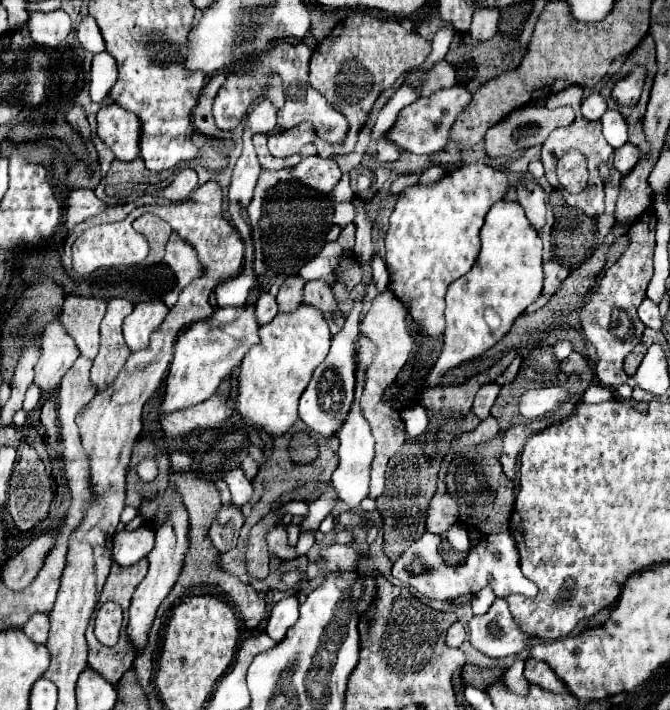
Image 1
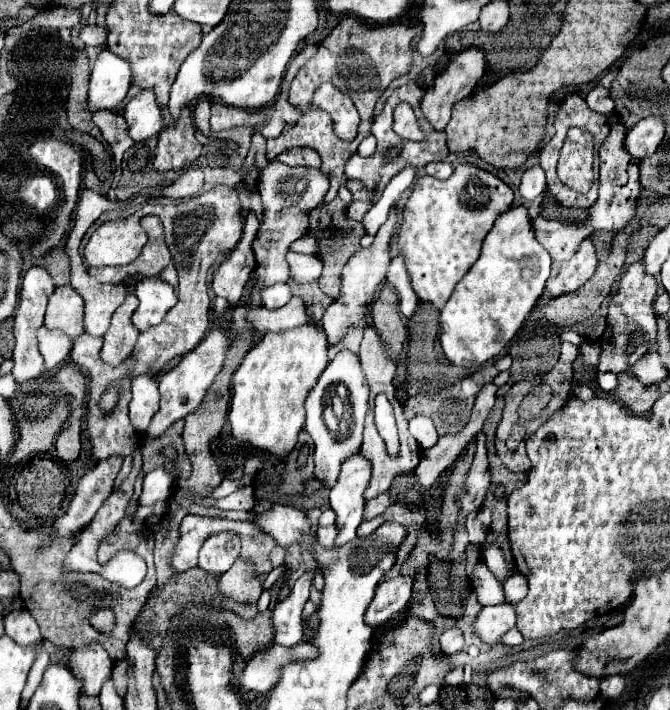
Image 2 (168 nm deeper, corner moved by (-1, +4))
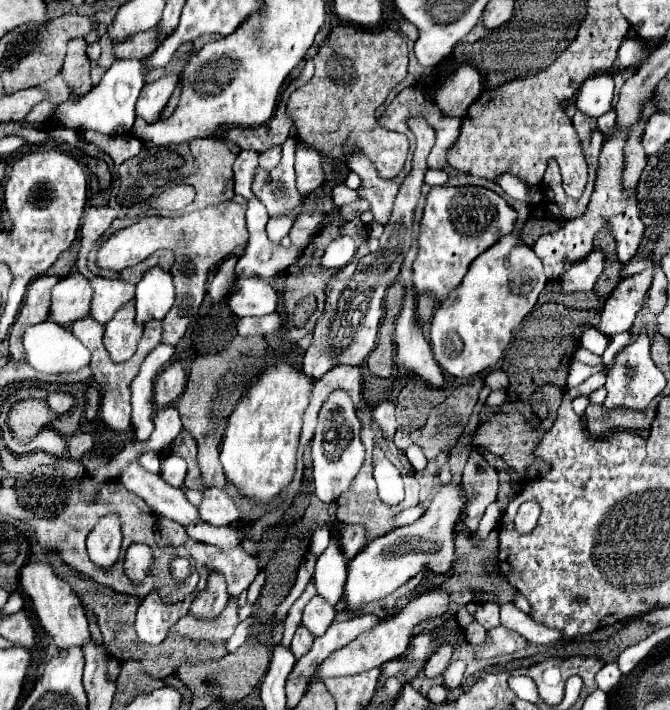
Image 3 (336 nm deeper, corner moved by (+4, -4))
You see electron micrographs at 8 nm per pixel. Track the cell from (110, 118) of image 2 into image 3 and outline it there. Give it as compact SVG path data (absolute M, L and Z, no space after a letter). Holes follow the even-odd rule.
M87 130L83 136L85 136L87 142L91 142L91 144L99 146L101 150L105 150L105 152L113 158L115 166L119 166L119 164L123 164L125 160L137 156L139 150L141 150L141 142L139 142L135 136L131 136L131 134L103 136L103 134L97 134L97 132L93 132L93 130Z

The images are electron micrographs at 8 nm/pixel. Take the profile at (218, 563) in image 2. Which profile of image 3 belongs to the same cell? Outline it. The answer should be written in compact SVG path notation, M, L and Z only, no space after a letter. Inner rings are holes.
M211 576L207 590L199 592L189 612L199 620L215 620L225 608L227 600L229 596L227 596L227 588L223 588L223 580L219 580L219 576Z

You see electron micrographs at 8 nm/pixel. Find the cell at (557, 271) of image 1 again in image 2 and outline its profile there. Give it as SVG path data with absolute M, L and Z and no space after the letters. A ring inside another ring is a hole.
M586 238L570 260L552 262L552 274L546 282L548 294L560 296L566 292L574 292L574 288L580 288L580 284L584 284L592 276L596 262L598 258L594 244Z

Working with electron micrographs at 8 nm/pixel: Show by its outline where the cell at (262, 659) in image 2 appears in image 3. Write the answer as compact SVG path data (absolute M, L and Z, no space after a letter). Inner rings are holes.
M429 590L421 596L417 596L415 600L411 600L401 612L381 620L379 624L375 624L369 632L363 632L359 634L351 644L343 646L339 652L333 652L325 662L323 662L323 668L319 668L319 672L315 674L315 680L323 680L327 676L347 676L347 674L359 674L359 672L365 672L365 670L371 670L371 668L379 668L383 666L387 660L393 660L397 656L401 656L411 638L413 638L413 628L417 628L419 624L423 622L429 622L429 620L437 620L441 618L449 608L449 592L447 590Z

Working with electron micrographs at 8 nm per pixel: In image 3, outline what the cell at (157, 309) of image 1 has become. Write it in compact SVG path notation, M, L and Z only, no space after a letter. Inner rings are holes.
M161 266L151 268L137 284L137 318L139 324L149 320L163 320L175 302L175 286L171 272Z

